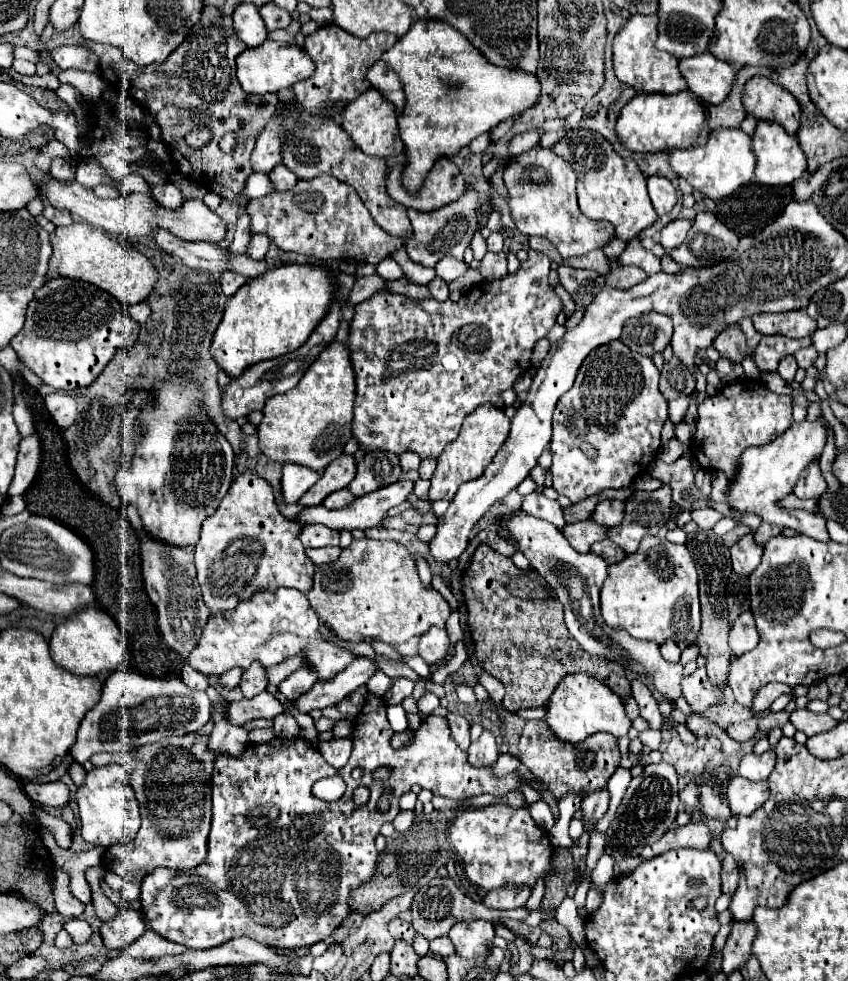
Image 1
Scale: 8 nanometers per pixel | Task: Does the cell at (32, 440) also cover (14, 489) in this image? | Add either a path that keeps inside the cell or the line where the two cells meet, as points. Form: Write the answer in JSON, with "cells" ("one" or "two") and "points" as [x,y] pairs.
{"cells":"one","points":[[31,456]]}

